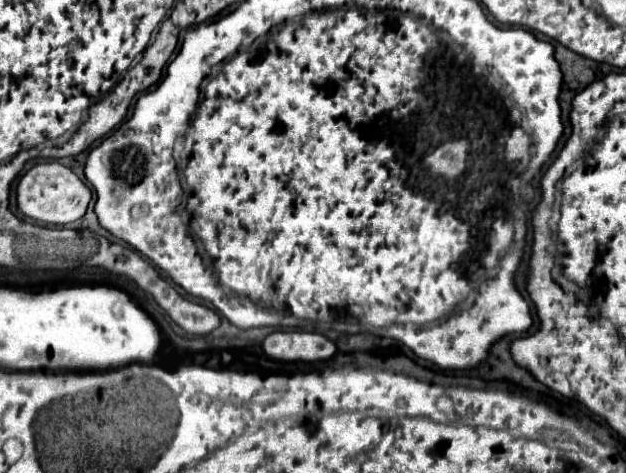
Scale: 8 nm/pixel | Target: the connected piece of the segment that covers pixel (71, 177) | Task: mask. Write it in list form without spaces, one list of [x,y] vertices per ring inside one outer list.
[[[44,161],[34,165],[18,183],[18,209],[30,219],[50,225],[66,225],[84,217],[90,199],[90,189],[72,173],[72,169],[58,161]]]

